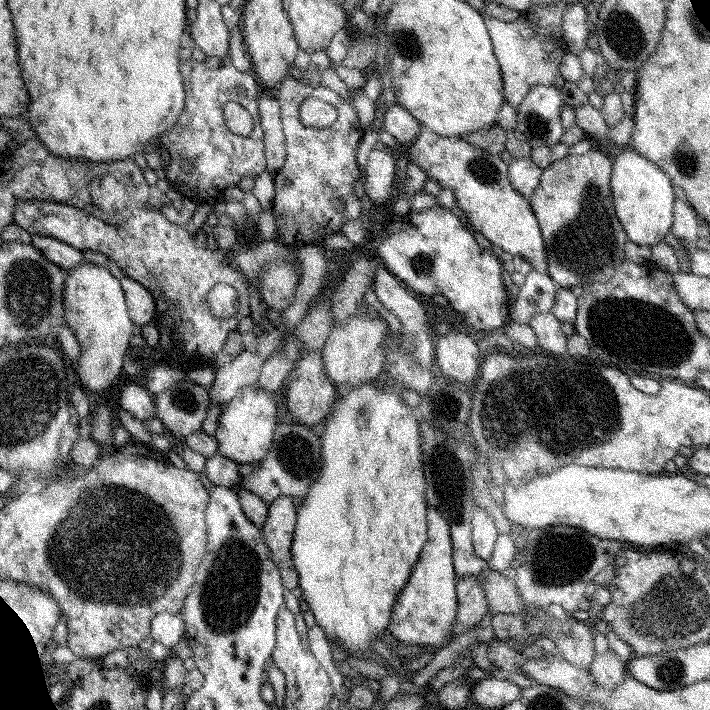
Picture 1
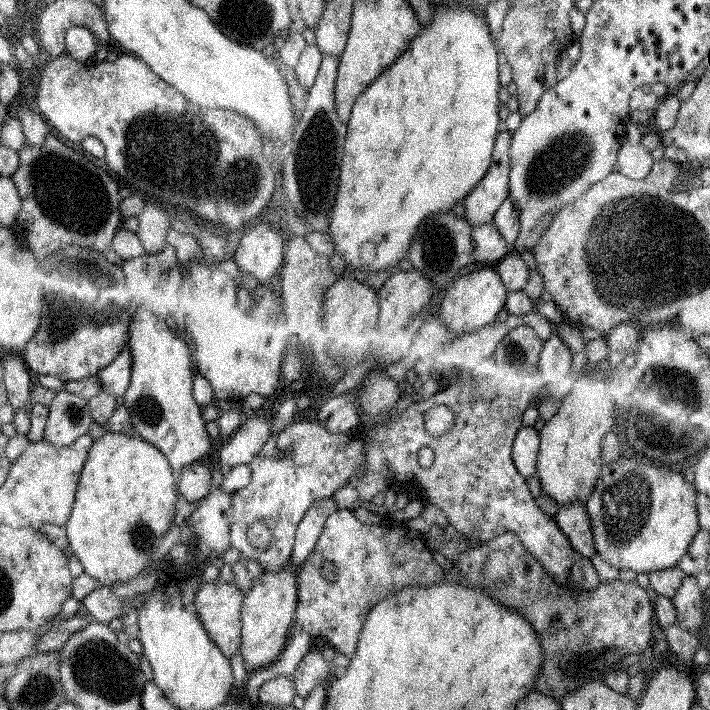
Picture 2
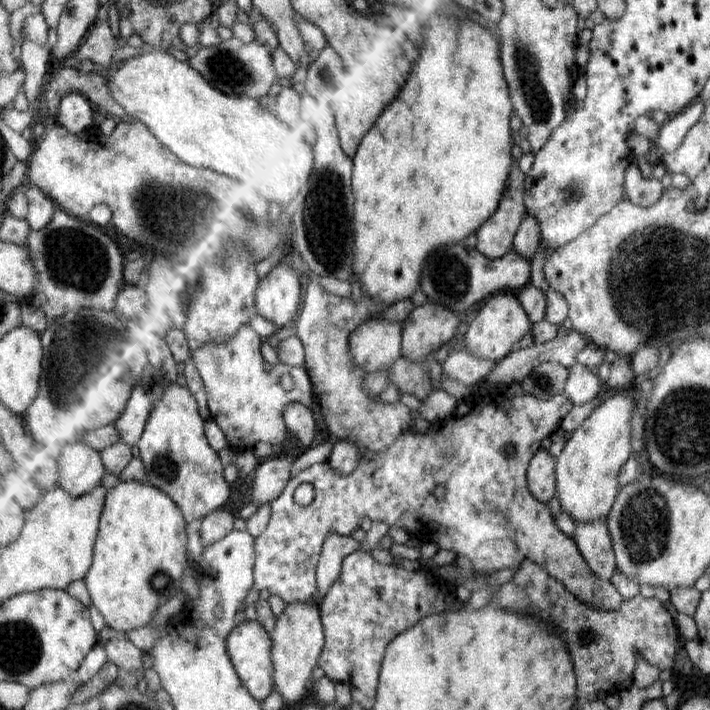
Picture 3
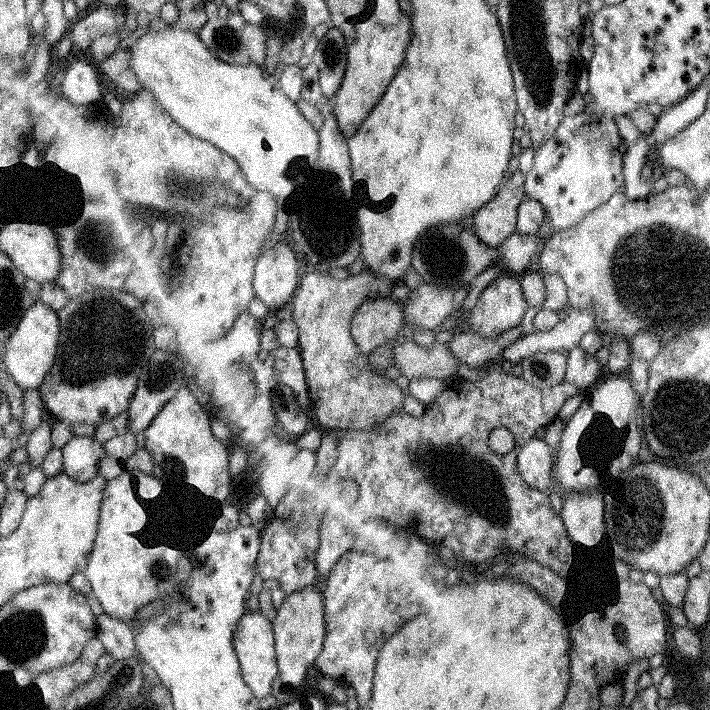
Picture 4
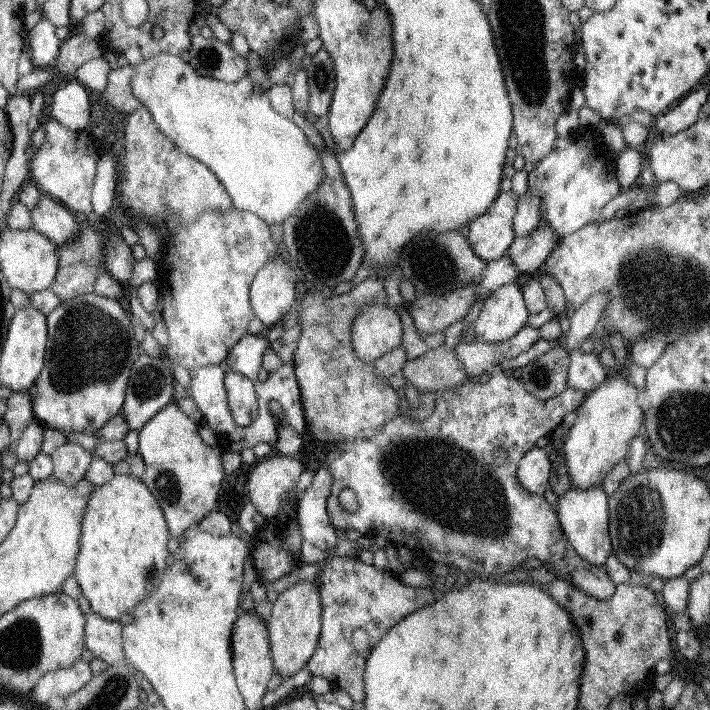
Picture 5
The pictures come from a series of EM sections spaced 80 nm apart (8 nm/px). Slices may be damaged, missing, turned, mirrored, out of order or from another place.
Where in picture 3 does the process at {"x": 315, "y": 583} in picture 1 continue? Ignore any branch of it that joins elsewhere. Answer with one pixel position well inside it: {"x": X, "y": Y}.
{"x": 435, "y": 168}

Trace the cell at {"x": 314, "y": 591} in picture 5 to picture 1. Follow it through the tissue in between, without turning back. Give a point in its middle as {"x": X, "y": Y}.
{"x": 269, "y": 41}

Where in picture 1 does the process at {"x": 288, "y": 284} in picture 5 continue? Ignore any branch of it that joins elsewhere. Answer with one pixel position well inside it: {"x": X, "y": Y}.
{"x": 457, "y": 353}

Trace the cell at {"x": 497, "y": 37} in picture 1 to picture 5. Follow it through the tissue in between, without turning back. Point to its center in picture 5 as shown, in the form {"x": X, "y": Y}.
{"x": 42, "y": 552}

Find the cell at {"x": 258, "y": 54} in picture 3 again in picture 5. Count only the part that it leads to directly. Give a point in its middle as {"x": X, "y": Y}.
{"x": 212, "y": 58}

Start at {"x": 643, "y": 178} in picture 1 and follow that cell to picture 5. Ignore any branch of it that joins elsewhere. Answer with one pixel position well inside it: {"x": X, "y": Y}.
{"x": 23, "y": 360}

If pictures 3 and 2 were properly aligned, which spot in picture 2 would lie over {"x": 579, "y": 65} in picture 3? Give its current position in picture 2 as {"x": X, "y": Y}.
{"x": 574, "y": 34}

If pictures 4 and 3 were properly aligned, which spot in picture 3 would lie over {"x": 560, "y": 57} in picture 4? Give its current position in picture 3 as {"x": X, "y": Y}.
{"x": 557, "y": 66}

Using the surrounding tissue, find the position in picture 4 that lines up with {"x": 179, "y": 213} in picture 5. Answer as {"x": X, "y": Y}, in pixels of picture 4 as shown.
{"x": 183, "y": 192}

